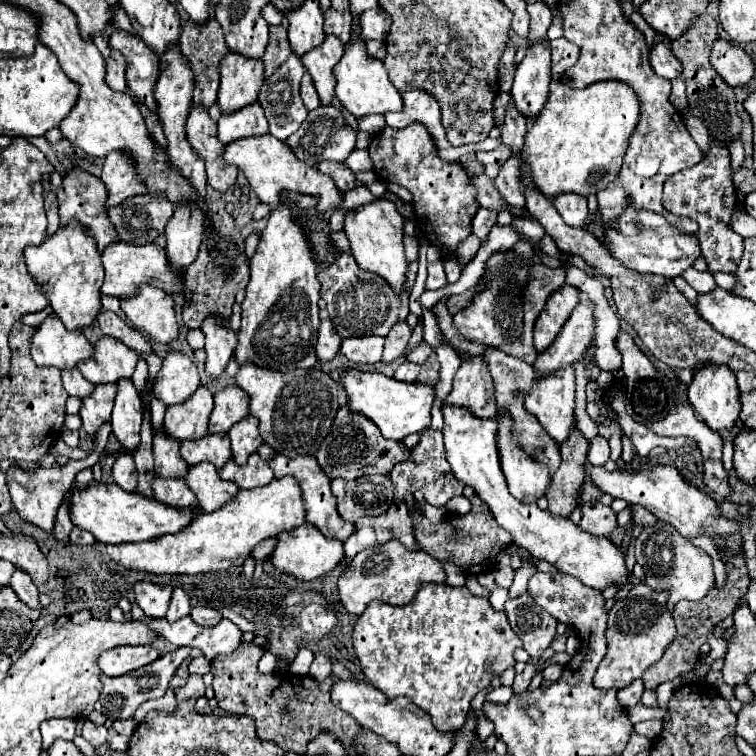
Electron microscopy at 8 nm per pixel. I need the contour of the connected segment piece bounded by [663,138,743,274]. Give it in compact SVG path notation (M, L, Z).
M711 138L711 144L699 164L673 174L665 182L663 206L673 214L693 218L699 224L697 238L699 238L709 274L715 274L715 272L733 274L737 270L737 264L743 256L743 238L729 224L731 214L737 206L737 198L733 188L731 154L727 144L717 144L717 140Z

